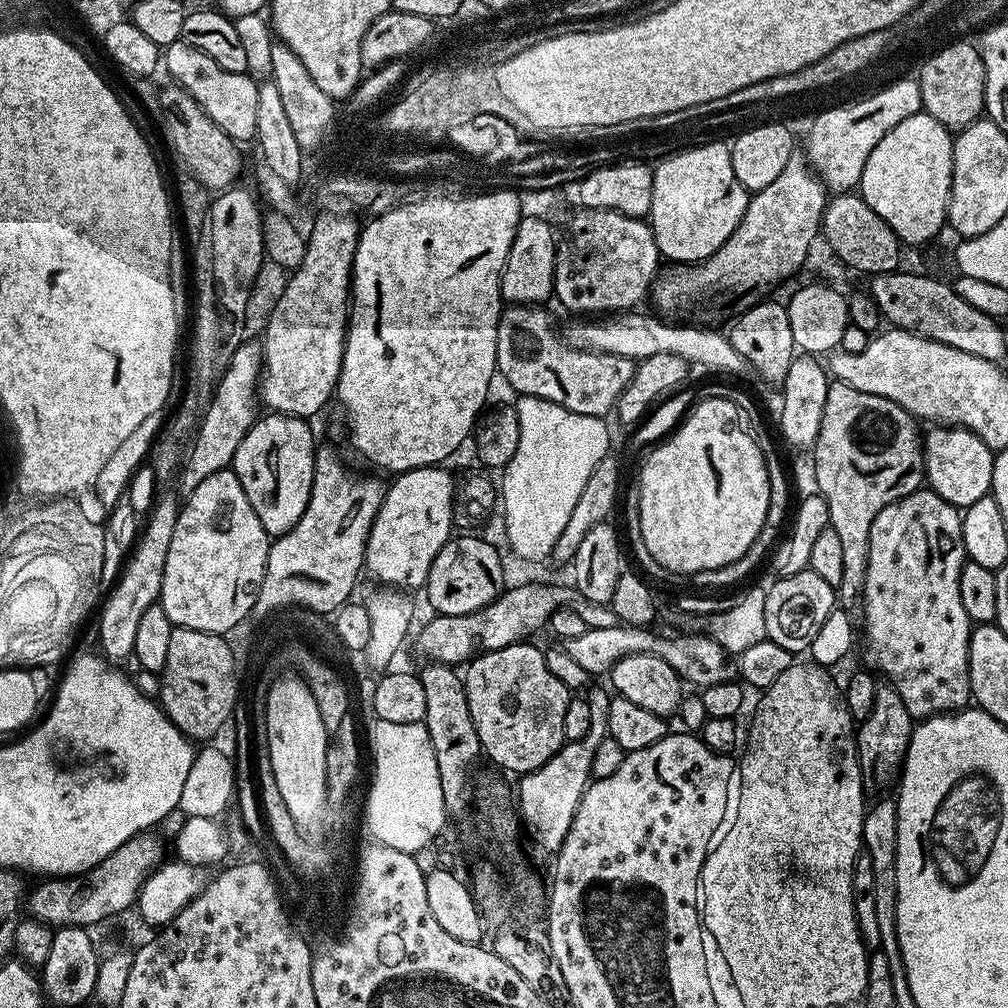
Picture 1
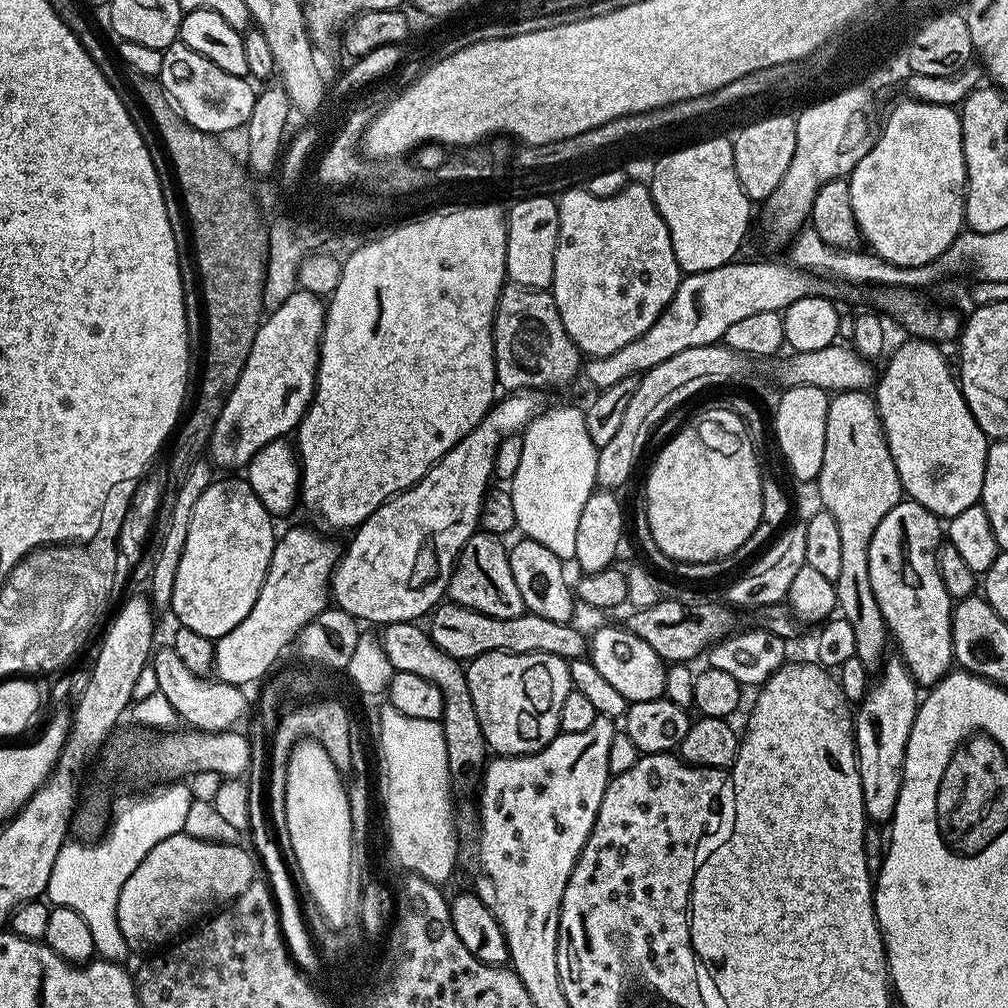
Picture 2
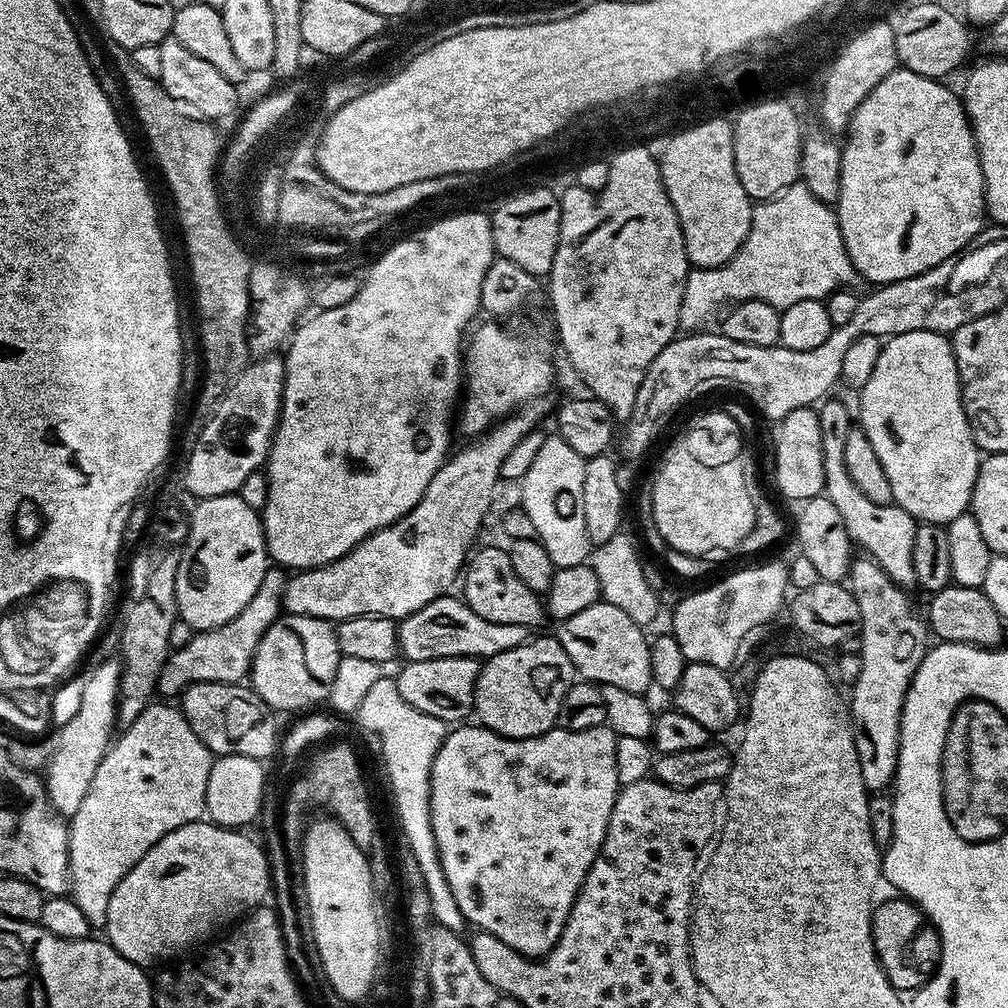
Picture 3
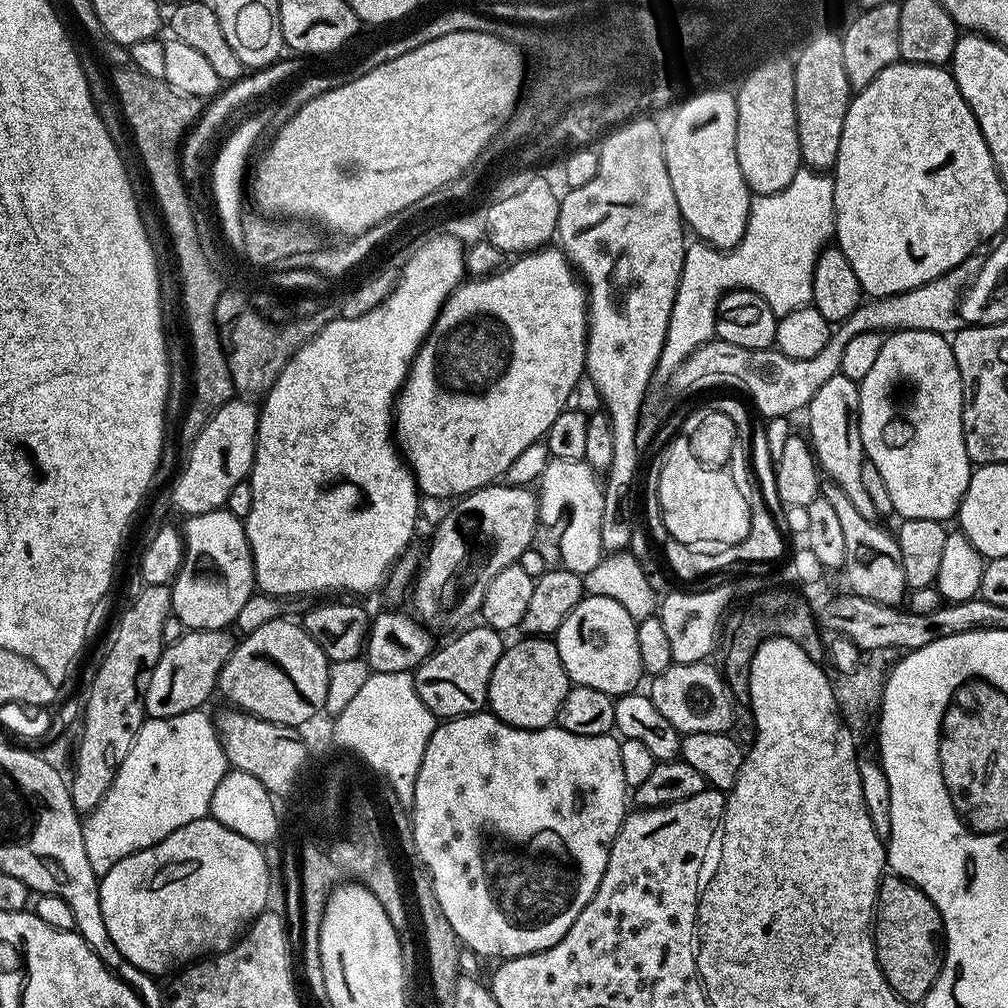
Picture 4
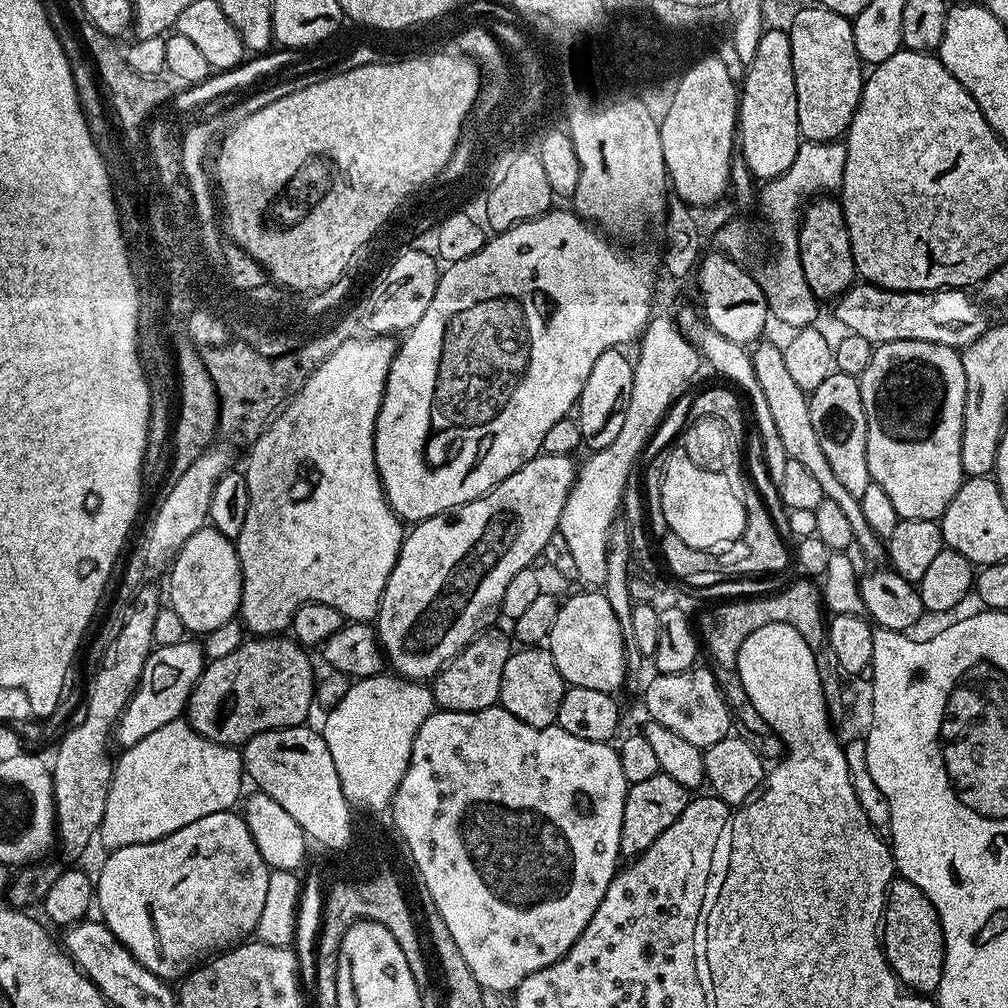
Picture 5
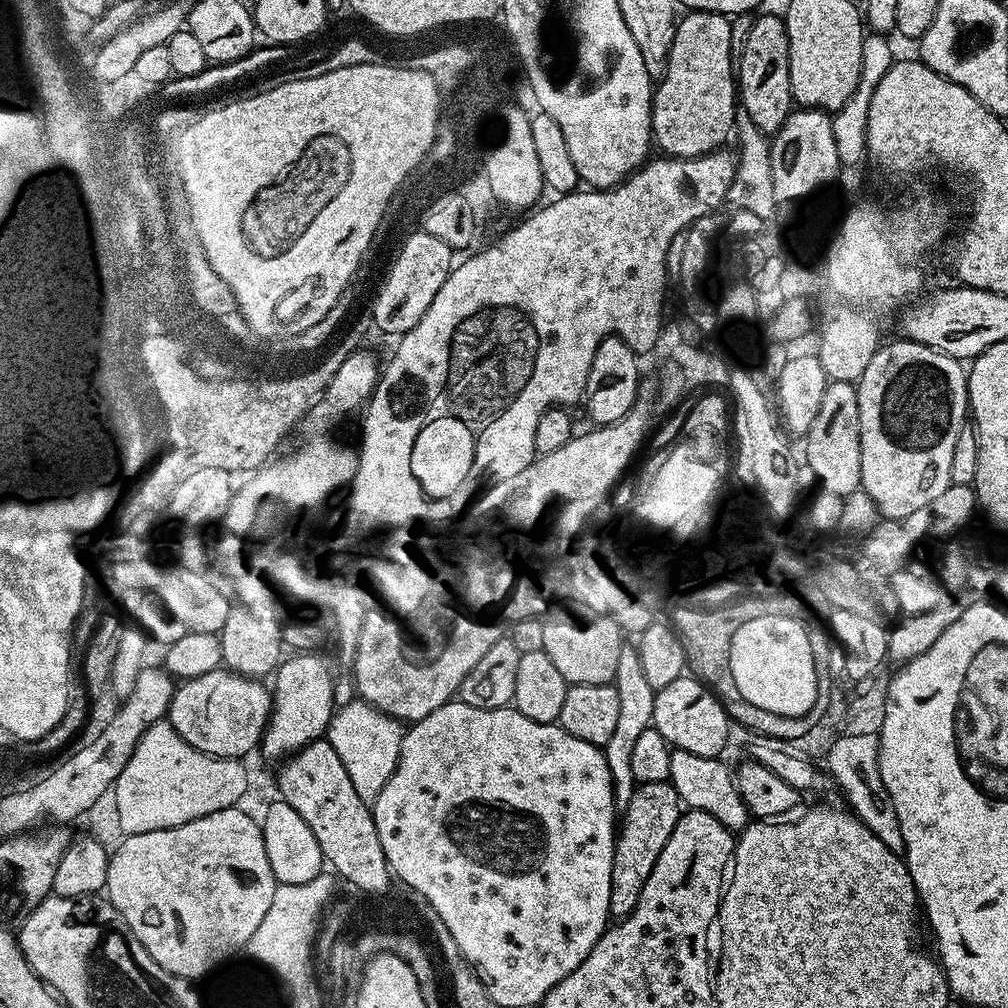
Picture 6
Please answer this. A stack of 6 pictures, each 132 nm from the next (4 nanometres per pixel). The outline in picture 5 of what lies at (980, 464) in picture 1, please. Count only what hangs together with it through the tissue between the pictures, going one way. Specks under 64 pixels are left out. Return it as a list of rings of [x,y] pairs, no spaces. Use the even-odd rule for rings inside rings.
[[[903,340],[902,342],[886,342],[879,345],[873,351],[866,370],[858,377],[860,393],[862,394],[862,406],[866,410],[866,422],[868,423],[868,469],[872,475],[872,483],[882,486],[894,502],[894,510],[898,510],[901,520],[906,518],[926,518],[927,520],[939,521],[944,515],[946,506],[958,494],[961,484],[966,477],[962,470],[962,422],[964,421],[964,407],[966,406],[966,370],[962,370],[960,352],[950,346],[942,346],[934,342],[918,342],[917,340]]]

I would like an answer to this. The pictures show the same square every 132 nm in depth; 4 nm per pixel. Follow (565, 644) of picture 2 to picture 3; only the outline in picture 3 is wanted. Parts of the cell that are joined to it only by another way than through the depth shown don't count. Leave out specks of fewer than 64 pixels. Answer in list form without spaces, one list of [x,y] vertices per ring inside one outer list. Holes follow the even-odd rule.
[[[445,594],[434,602],[422,606],[414,614],[399,621],[396,629],[396,640],[399,644],[399,655],[405,661],[426,662],[430,658],[458,658],[474,656],[487,658],[494,654],[502,654],[506,650],[514,650],[514,646],[522,646],[530,638],[530,629],[506,622],[486,622],[479,614],[474,614],[470,606],[465,604],[459,595]]]

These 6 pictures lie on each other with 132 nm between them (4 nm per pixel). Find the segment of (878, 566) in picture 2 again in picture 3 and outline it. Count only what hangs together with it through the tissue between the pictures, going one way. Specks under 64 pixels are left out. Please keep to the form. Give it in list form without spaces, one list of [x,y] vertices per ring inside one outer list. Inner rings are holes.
[[[845,487],[845,492],[835,493],[834,499],[842,514],[842,522],[846,522],[846,530],[850,534],[853,545],[860,544],[865,553],[876,560],[894,583],[908,590],[916,584],[914,574],[914,534],[917,521],[906,510],[897,508],[895,503],[879,504],[870,502],[866,494],[857,488]]]

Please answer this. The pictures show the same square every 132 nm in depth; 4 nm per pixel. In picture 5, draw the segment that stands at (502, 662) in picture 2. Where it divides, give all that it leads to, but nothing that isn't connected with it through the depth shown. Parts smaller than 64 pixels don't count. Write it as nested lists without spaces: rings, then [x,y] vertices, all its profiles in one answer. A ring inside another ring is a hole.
[[[520,646],[513,651],[512,657],[506,662],[506,670],[502,670],[502,686],[500,687],[499,707],[504,708],[514,718],[526,722],[535,728],[550,728],[556,724],[558,706],[564,697],[566,685],[551,652],[544,646]]]

